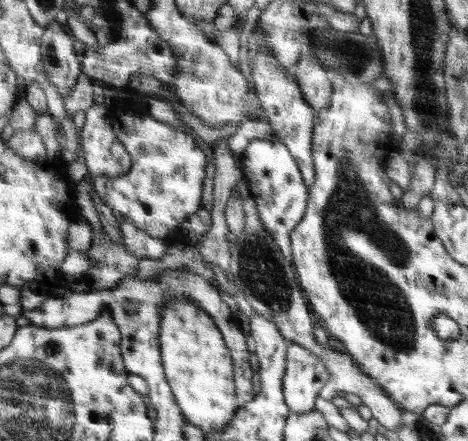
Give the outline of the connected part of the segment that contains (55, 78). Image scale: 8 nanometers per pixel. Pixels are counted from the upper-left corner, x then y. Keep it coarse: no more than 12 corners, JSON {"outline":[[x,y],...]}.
{"outline":[[58,22],[40,40],[42,70],[62,99],[81,73],[80,56]]}

